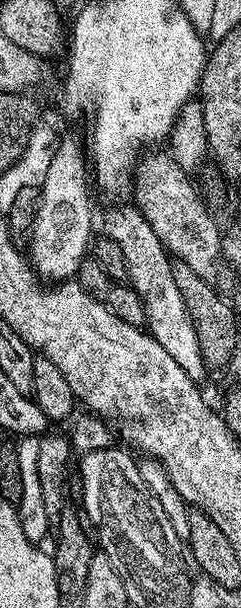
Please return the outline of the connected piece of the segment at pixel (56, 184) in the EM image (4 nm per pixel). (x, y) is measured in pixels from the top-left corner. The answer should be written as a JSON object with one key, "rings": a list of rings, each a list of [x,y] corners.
{"rings":[[[62,138],[58,142],[55,157],[51,157],[46,179],[39,188],[41,196],[36,196],[33,229],[27,235],[27,258],[42,280],[72,280],[78,274],[81,263],[87,259],[94,232],[92,233],[93,211],[89,208],[89,189],[85,185],[85,171],[87,175],[82,144],[80,147],[73,139]]]}

